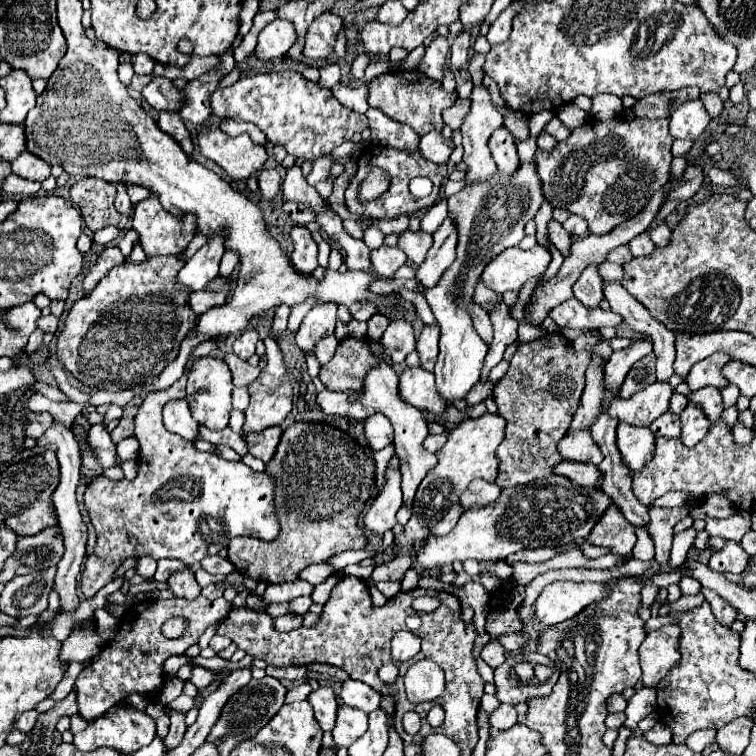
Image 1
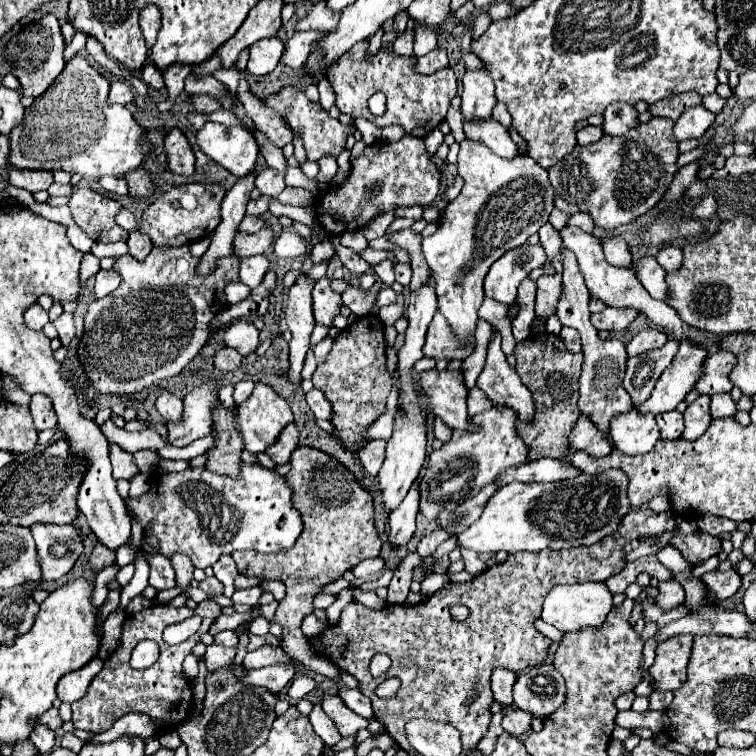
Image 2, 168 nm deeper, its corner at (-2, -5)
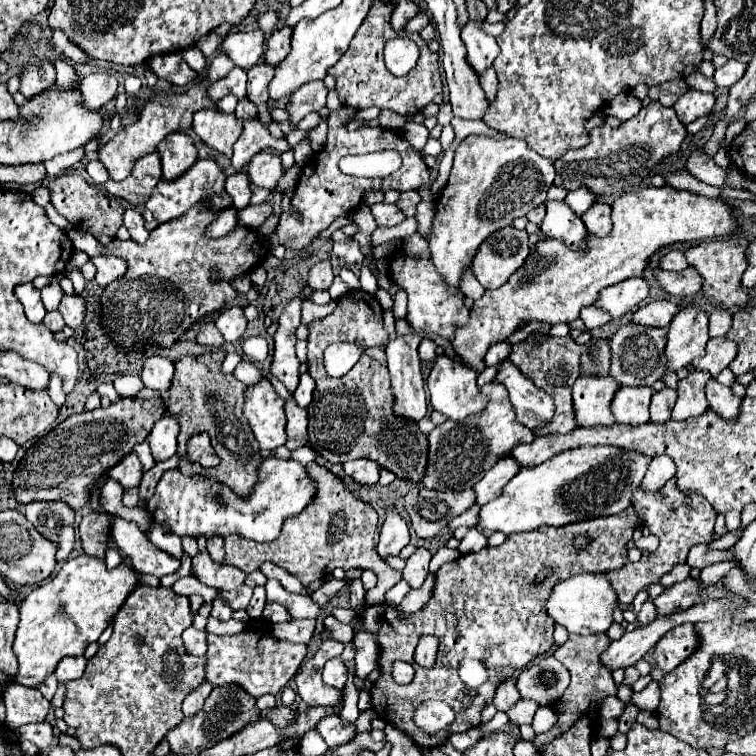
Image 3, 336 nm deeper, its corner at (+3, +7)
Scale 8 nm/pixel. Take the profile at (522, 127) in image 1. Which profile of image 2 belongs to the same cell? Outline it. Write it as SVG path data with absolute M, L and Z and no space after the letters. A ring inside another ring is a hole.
M497 102L497 104L495 104L495 108L493 108L493 118L495 118L497 122L501 122L505 128L511 126L511 116L509 116L509 112L507 112L507 108L505 108L503 102Z

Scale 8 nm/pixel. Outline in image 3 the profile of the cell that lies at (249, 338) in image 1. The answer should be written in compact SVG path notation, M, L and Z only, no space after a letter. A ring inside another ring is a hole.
M234 304L230 308L226 308L218 318L216 318L216 328L222 332L222 336L226 338L226 342L238 342L244 332L246 332L246 316L242 306Z

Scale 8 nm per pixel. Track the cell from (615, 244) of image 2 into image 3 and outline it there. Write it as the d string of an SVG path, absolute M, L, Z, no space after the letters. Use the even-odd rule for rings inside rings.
M594 202L592 208L582 216L586 228L594 236L608 236L612 232L612 220L610 220L612 208L606 202Z

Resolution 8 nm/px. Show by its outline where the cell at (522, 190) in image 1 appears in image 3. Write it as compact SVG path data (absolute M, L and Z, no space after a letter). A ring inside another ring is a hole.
M478 134L466 136L454 154L454 166L450 170L448 184L436 198L436 214L430 226L428 234L422 234L422 238L428 242L430 248L430 260L436 268L436 272L442 276L448 292L460 294L460 280L466 270L472 268L472 260L480 248L480 244L494 234L496 230L510 226L516 218L526 216L530 208L536 208L544 204L548 188L554 182L554 166L550 160L542 158L540 154L534 154L524 140L518 138L508 138L508 140L494 140Z

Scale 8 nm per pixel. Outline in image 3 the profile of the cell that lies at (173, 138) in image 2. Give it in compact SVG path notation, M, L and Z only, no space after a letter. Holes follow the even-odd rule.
M170 132L160 144L158 154L162 158L162 176L176 178L184 174L198 158L192 138L186 132Z

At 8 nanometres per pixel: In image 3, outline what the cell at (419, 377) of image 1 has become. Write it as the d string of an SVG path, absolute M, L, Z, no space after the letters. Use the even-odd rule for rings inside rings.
M446 354L438 356L432 370L430 370L430 376L426 380L428 390L430 390L432 408L446 414L450 420L458 420L458 422L468 418L470 414L482 412L482 408L486 406L486 396L480 394L480 390L476 386L476 378L478 378L478 372L474 368L468 368L460 362L454 362Z

